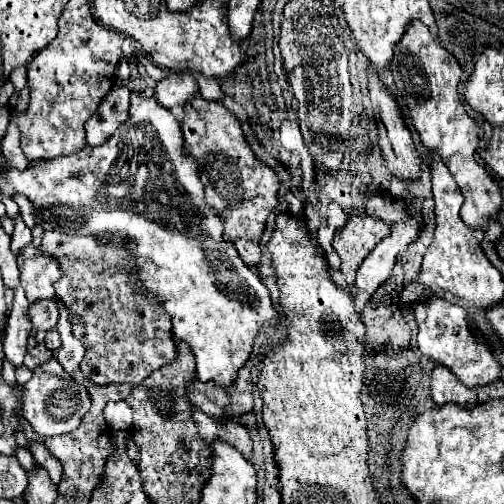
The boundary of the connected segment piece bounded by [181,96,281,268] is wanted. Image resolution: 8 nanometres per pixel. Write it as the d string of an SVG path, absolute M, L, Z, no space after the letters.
M201 96L189 100L185 104L185 116L181 122L181 132L183 132L183 152L191 154L191 158L197 160L199 164L199 180L205 186L205 200L207 204L215 206L215 214L223 220L225 224L225 238L229 242L235 244L241 260L251 266L257 268L261 264L261 236L265 230L265 222L269 212L279 204L279 176L261 160L257 160L257 156L253 154L251 146L245 140L245 134L241 130L239 120L235 118L235 114L231 110L227 110L221 102L207 102Z

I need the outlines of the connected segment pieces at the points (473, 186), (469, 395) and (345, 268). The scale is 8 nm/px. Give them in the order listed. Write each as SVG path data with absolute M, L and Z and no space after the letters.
M413 20L405 28L403 38L395 44L391 72L395 86L409 108L421 142L427 150L441 154L441 160L445 162L445 166L449 166L449 172L453 174L459 192L465 198L461 206L461 218L467 220L473 228L483 228L489 218L497 218L495 212L501 208L501 194L499 184L475 160L479 134L475 120L465 112L465 106L457 92L457 86L461 82L461 66L457 58L441 46L439 38L431 36L429 28L423 22Z
M435 366L431 376L431 394L437 406L443 404L459 404L463 408L477 406L477 392L473 388L463 386L457 380L457 376L445 366Z
M353 216L345 222L343 228L335 232L333 248L341 258L341 272L345 274L349 286L355 282L355 270L359 268L359 262L387 234L389 226L371 216Z

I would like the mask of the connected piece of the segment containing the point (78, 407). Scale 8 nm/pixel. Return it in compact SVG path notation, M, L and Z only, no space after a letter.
M57 358L37 366L33 378L23 386L23 416L41 436L61 436L75 430L81 424L81 418L91 408L91 396L85 386L77 384L71 374L63 370Z

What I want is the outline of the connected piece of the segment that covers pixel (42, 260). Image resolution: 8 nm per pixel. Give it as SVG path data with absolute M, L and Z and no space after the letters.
M27 244L19 250L17 262L21 270L21 282L29 302L37 302L45 298L59 300L53 284L63 276L63 272L55 256L47 256L41 248Z

